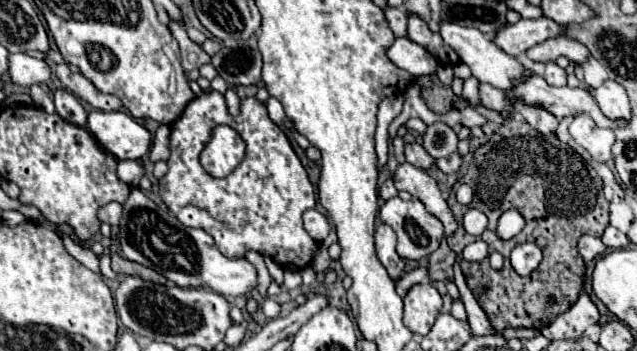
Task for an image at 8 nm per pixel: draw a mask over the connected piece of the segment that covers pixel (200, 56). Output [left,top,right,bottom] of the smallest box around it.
[169,23,209,71]

